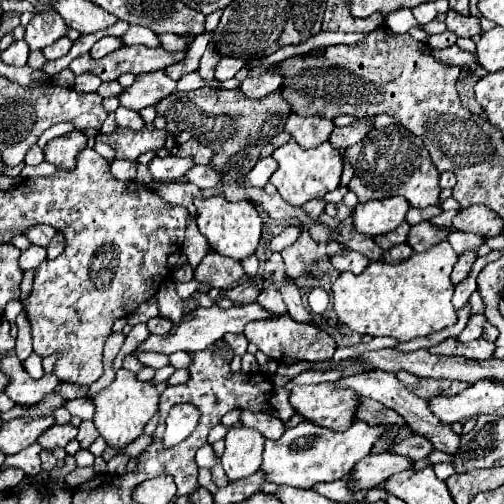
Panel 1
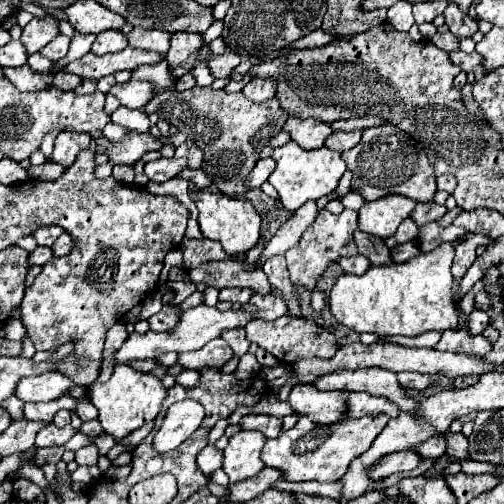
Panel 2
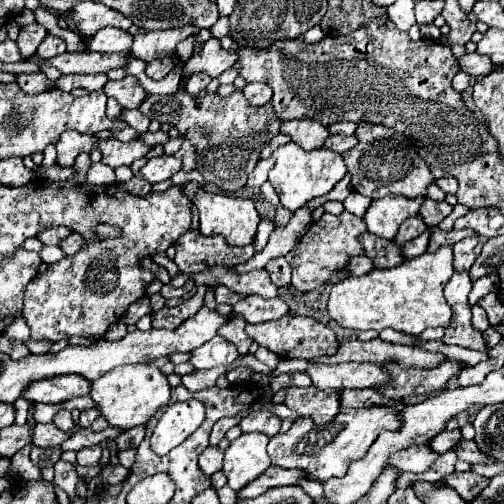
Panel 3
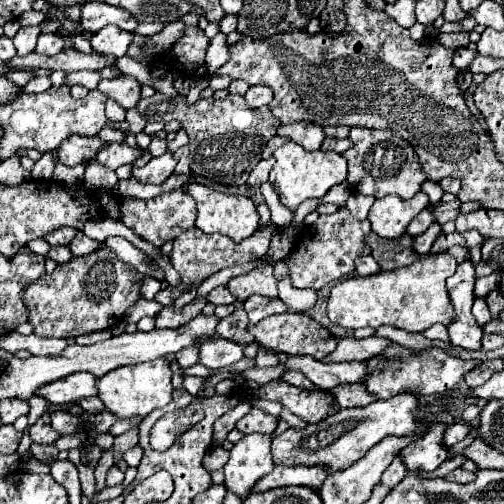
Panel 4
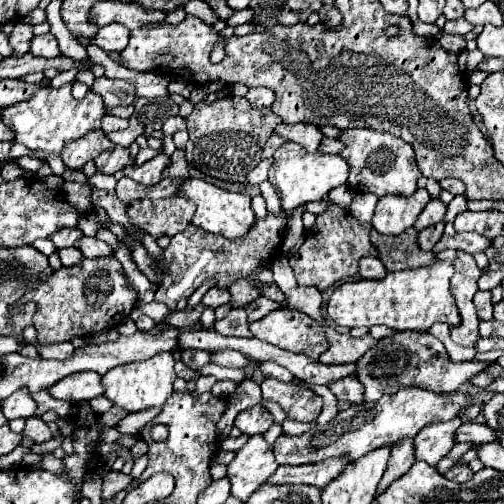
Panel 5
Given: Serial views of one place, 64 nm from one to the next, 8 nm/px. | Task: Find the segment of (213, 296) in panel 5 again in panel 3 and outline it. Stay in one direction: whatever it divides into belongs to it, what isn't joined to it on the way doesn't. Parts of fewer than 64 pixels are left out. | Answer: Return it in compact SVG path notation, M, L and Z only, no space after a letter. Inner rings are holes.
M216 286L214 288L214 296L216 296L216 304L230 304L230 306L234 306L236 302L242 300L242 296L236 296L226 286Z

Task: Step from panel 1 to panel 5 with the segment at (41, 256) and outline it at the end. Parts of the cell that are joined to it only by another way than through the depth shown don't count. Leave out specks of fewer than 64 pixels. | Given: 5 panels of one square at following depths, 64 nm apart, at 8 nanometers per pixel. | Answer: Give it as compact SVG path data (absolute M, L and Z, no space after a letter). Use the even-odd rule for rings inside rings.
M64 248L60 250L60 260L64 266L74 266L84 260L84 254L78 248Z

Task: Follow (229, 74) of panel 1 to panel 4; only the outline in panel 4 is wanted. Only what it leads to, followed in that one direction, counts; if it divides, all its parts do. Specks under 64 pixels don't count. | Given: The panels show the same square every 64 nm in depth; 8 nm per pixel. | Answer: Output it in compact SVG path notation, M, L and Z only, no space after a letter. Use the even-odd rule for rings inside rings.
M218 32L212 40L210 40L210 46L208 46L208 52L206 52L206 64L208 64L208 70L214 72L216 68L220 68L226 60L228 60L228 48L226 48L226 34L224 32Z

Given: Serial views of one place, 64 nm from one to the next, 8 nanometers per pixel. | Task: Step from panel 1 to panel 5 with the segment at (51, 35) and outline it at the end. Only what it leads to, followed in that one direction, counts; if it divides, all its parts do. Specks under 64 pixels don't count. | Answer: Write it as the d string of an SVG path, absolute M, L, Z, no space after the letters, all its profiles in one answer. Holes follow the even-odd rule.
M16 22L14 30L10 32L10 46L14 50L14 56L22 56L28 52L30 48L30 40L32 40L32 26L24 24L24 22Z

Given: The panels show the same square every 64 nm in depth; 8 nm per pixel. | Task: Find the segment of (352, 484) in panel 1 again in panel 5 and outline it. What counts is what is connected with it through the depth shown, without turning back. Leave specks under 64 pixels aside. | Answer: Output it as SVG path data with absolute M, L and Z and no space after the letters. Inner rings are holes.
M452 418L446 422L434 422L424 426L416 438L416 460L426 460L430 466L436 466L440 458L444 458L452 446L456 444L456 430L464 424L464 420Z

